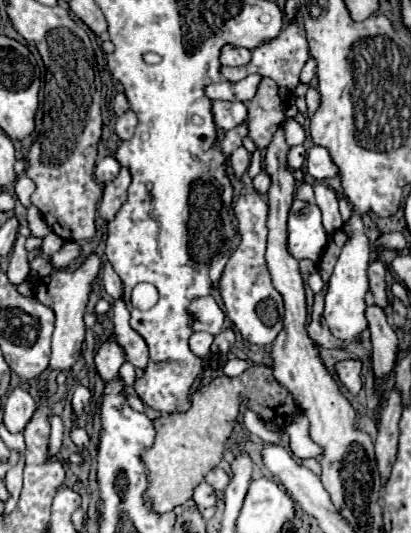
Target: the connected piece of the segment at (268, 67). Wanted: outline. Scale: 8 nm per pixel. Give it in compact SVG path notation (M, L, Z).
M293 22L289 26L283 28L281 36L277 36L275 40L269 40L269 42L263 42L261 46L257 46L253 52L251 52L251 60L249 64L245 66L237 66L237 68L229 68L229 66L221 66L221 76L229 82L237 82L241 78L245 78L247 74L259 74L259 76L269 76L273 78L285 92L287 92L287 100L283 102L285 104L285 114L295 118L299 114L297 106L295 106L295 86L299 84L299 72L301 68L305 66L307 62L307 56L309 56L309 48L305 44L305 36L303 36L303 30L299 32L299 24Z

